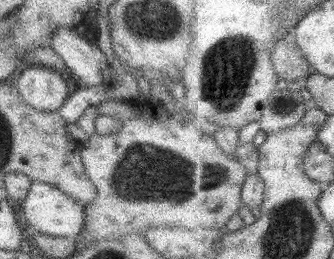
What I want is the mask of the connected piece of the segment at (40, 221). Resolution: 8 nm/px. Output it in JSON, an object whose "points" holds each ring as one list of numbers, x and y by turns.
{"points":[[37,180,30,182,21,204,31,230,56,237,76,237,81,232,84,208,53,185]]}

